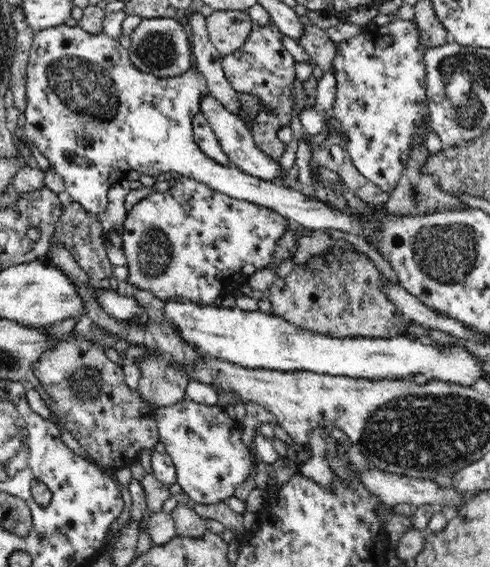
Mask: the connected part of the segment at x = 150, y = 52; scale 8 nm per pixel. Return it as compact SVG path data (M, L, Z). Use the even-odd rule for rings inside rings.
M174 18L142 19L139 25L130 34L131 47L128 53L132 65L159 78L178 77L194 67L192 44L189 33L181 21Z

